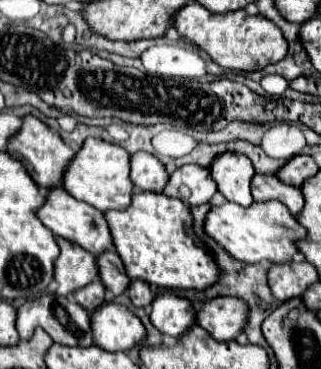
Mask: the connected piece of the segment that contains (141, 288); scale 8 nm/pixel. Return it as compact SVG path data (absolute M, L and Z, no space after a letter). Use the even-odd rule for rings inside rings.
M133 281L127 289L129 299L133 301L135 307L149 307L153 301L153 293L145 281Z

